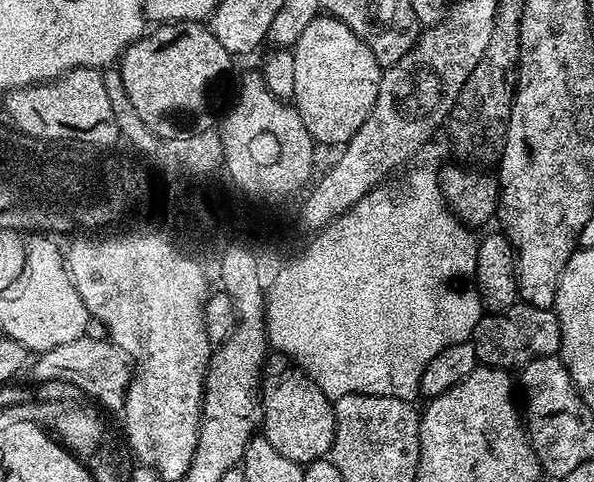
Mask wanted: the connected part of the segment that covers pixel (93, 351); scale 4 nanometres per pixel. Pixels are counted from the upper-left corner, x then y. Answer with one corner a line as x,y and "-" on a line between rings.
85,335
73,339
73,343
61,343
49,351
38,354
30,362
31,377
35,383
49,380
61,380
75,385
80,394
88,393
95,401
100,401
107,409
122,410
127,394
127,385
131,382
133,366
131,358
122,353
111,340
98,341

